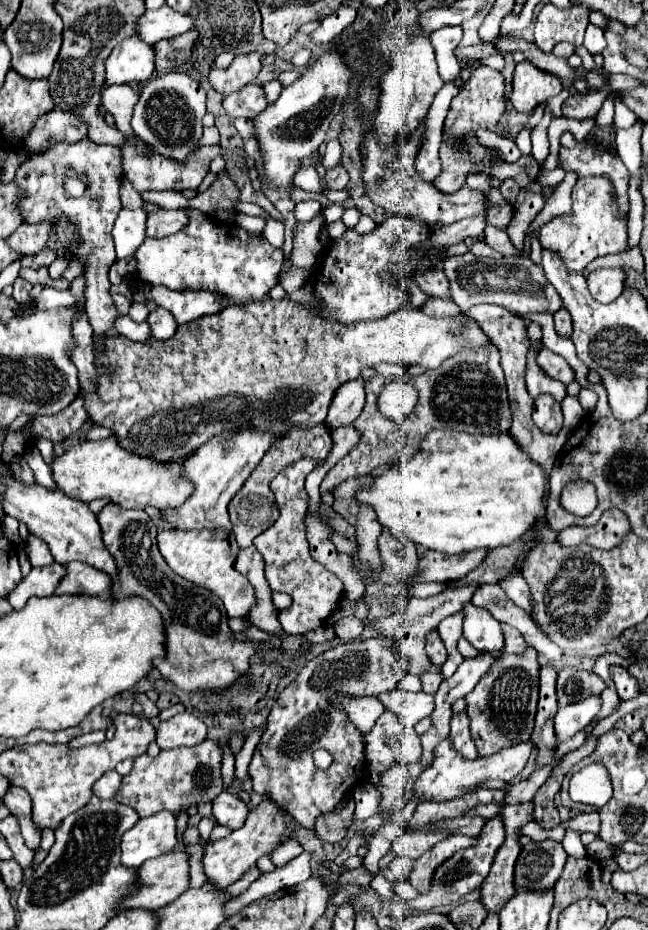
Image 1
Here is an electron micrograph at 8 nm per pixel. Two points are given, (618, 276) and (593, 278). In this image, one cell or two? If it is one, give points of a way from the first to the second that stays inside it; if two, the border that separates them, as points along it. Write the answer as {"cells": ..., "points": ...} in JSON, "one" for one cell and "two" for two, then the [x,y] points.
{"cells":"one","points":[[605,275]]}

